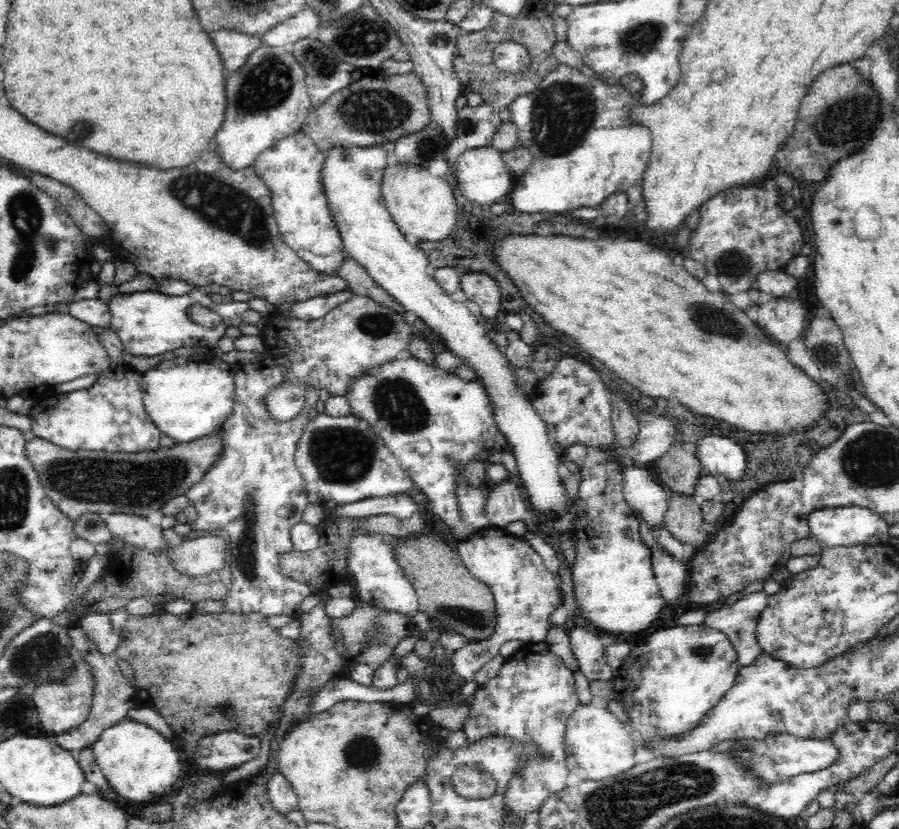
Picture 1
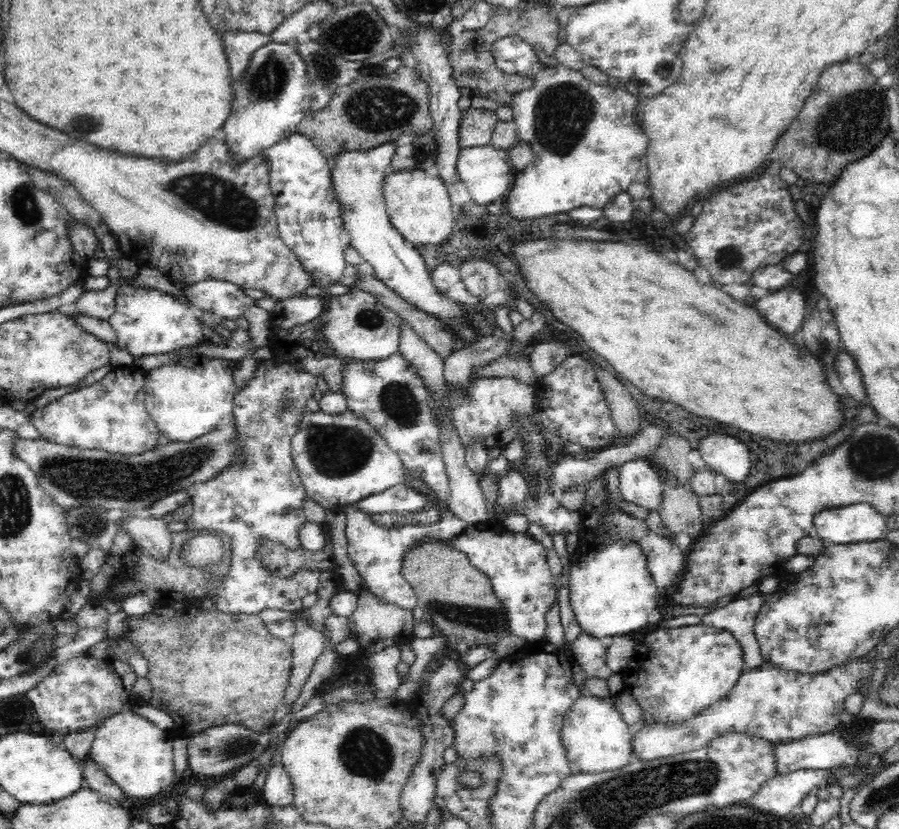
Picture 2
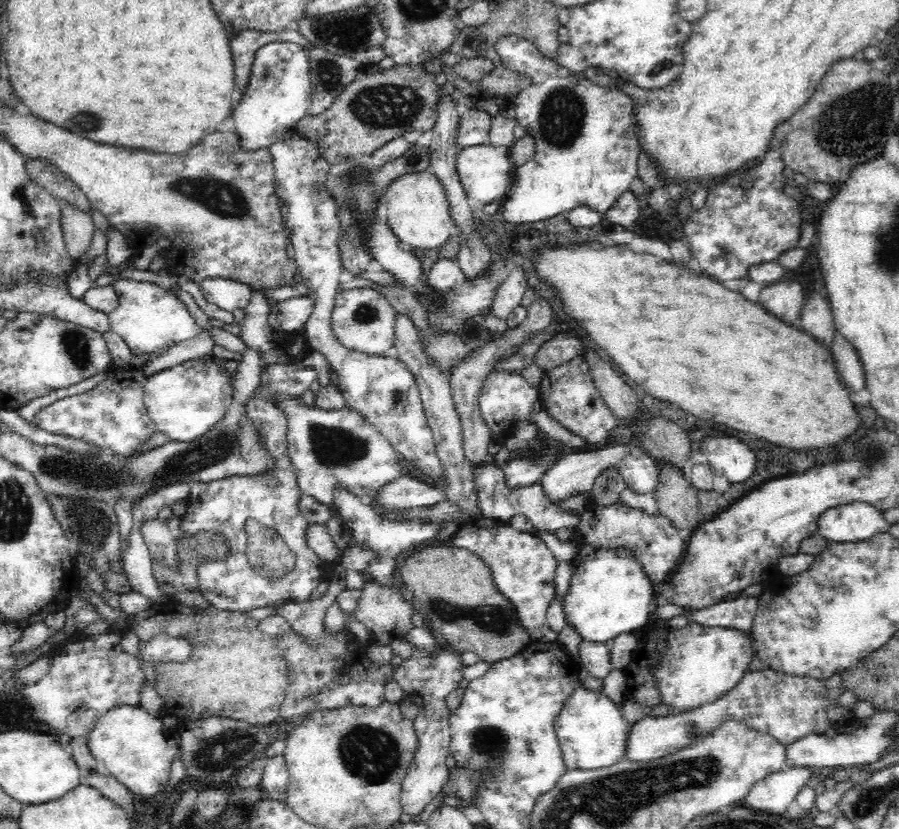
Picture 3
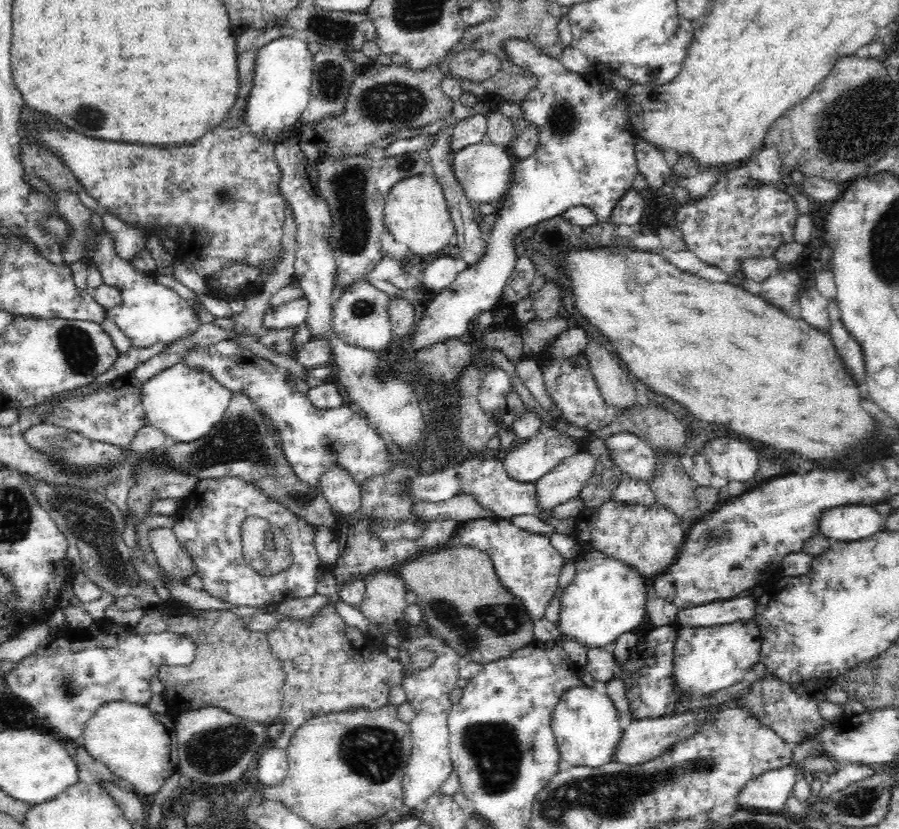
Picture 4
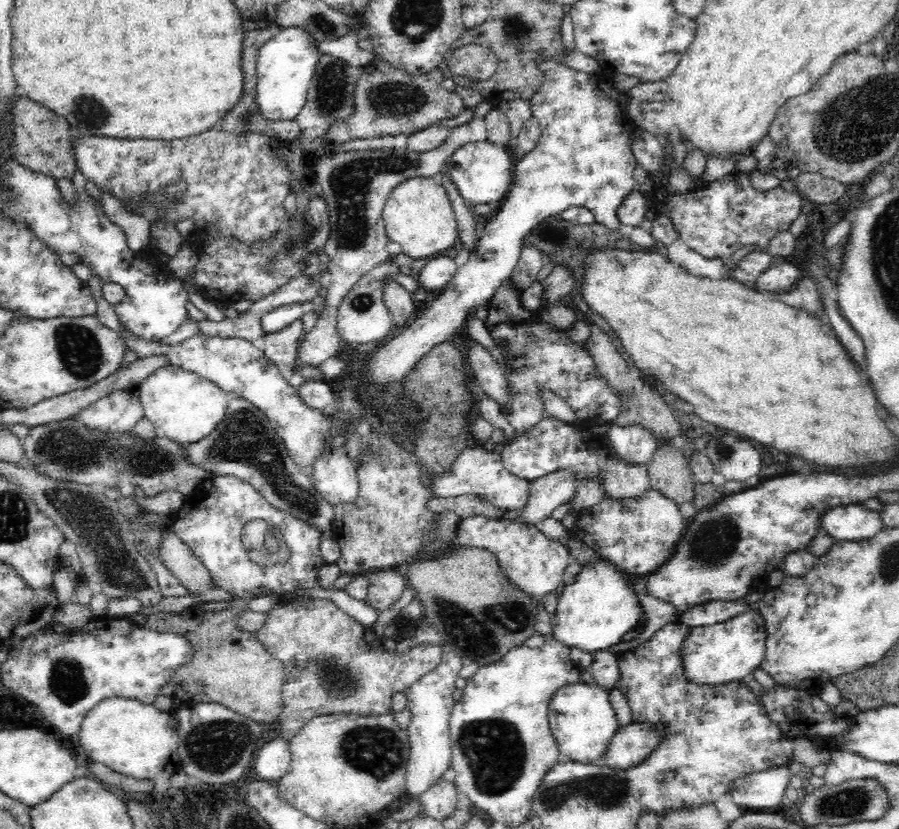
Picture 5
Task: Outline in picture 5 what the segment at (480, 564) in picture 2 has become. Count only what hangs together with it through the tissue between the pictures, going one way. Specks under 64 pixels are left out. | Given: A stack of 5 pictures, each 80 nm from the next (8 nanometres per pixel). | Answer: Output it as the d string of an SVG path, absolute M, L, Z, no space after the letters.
M480 515L462 518L456 533L456 546L480 548L498 559L501 570L516 586L530 594L538 609L543 608L544 596L561 588L562 577L570 564L570 552L559 540L550 539L534 525L524 525L513 520L489 519Z

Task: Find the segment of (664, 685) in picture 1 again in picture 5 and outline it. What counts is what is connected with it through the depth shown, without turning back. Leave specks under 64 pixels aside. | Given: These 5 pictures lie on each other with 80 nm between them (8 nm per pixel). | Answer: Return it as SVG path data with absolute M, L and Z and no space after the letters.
M755 608L745 609L742 614L734 615L727 621L716 623L712 626L691 627L691 632L682 644L682 657L688 679L696 683L722 683L732 679L744 678L753 672L755 667L760 667L764 660L767 644L767 629L762 613Z

